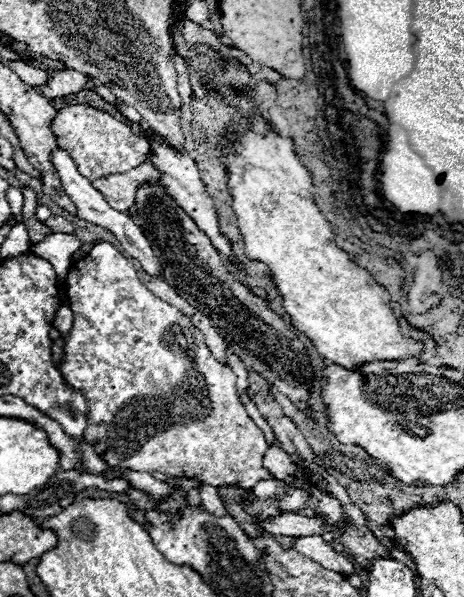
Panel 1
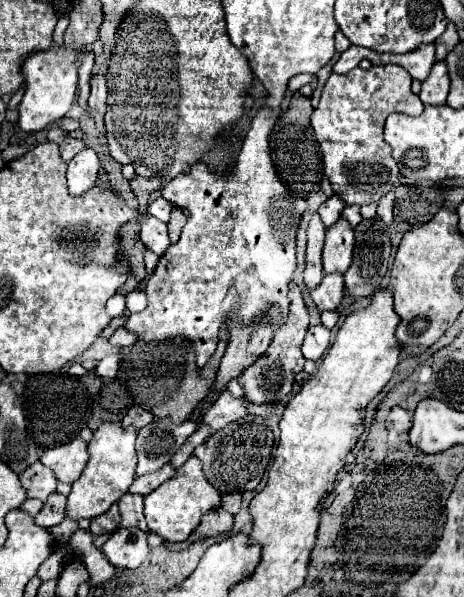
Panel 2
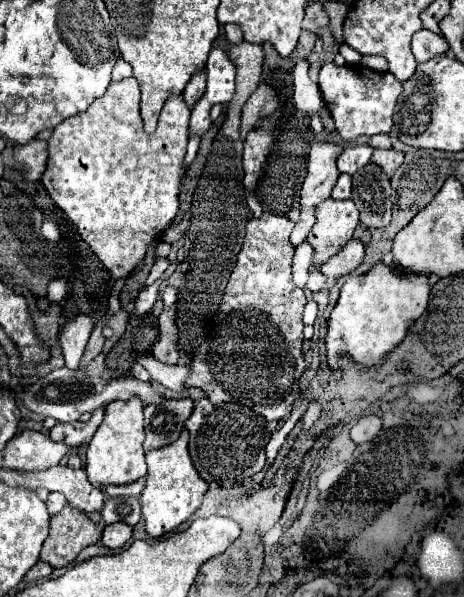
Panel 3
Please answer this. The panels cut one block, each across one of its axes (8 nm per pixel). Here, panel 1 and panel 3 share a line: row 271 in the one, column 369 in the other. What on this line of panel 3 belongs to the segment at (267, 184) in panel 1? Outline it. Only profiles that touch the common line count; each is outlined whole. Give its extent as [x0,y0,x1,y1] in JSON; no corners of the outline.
[328,262,430,372]

